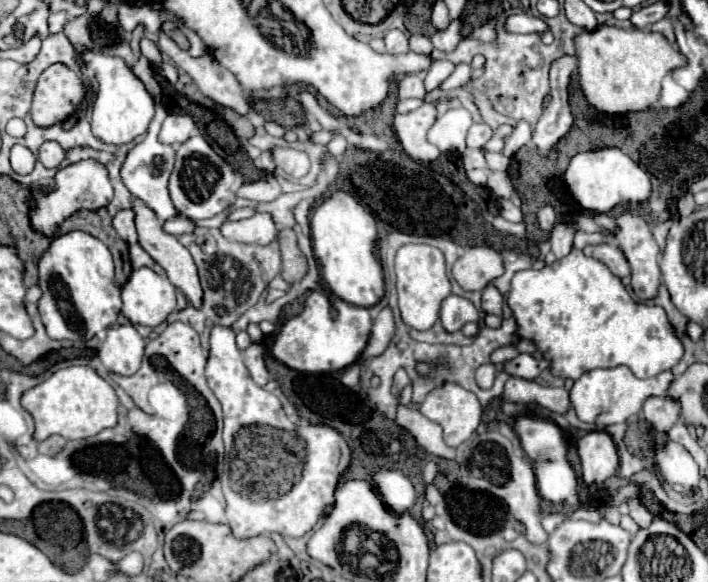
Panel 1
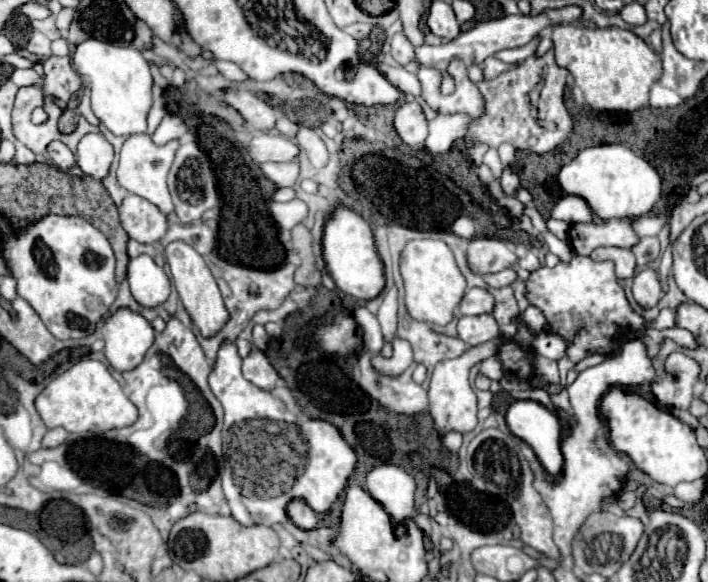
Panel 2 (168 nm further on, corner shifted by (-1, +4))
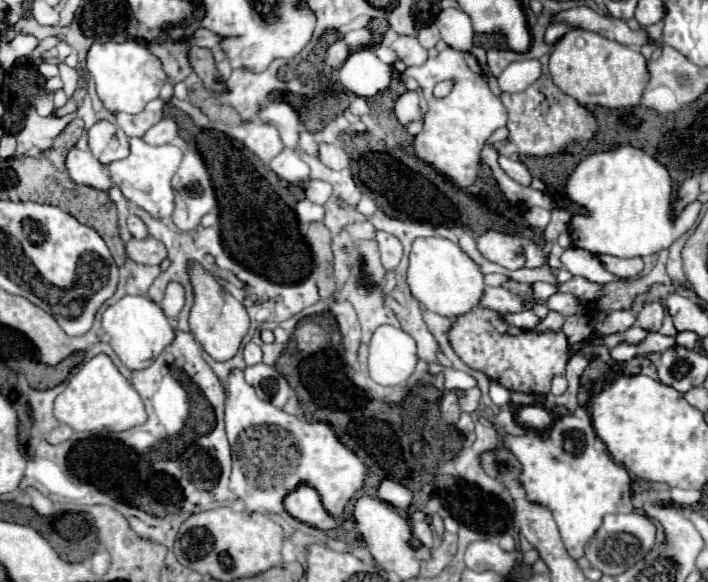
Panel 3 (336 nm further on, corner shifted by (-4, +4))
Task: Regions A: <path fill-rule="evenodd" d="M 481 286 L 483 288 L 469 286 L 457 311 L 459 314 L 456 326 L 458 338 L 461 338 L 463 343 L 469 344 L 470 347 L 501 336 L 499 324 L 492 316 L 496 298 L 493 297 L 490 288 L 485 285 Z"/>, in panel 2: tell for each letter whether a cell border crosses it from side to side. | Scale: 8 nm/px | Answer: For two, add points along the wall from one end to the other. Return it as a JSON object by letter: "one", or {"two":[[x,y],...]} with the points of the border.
{"A":{"two":[[491,314],[475,315],[459,315]]}}

